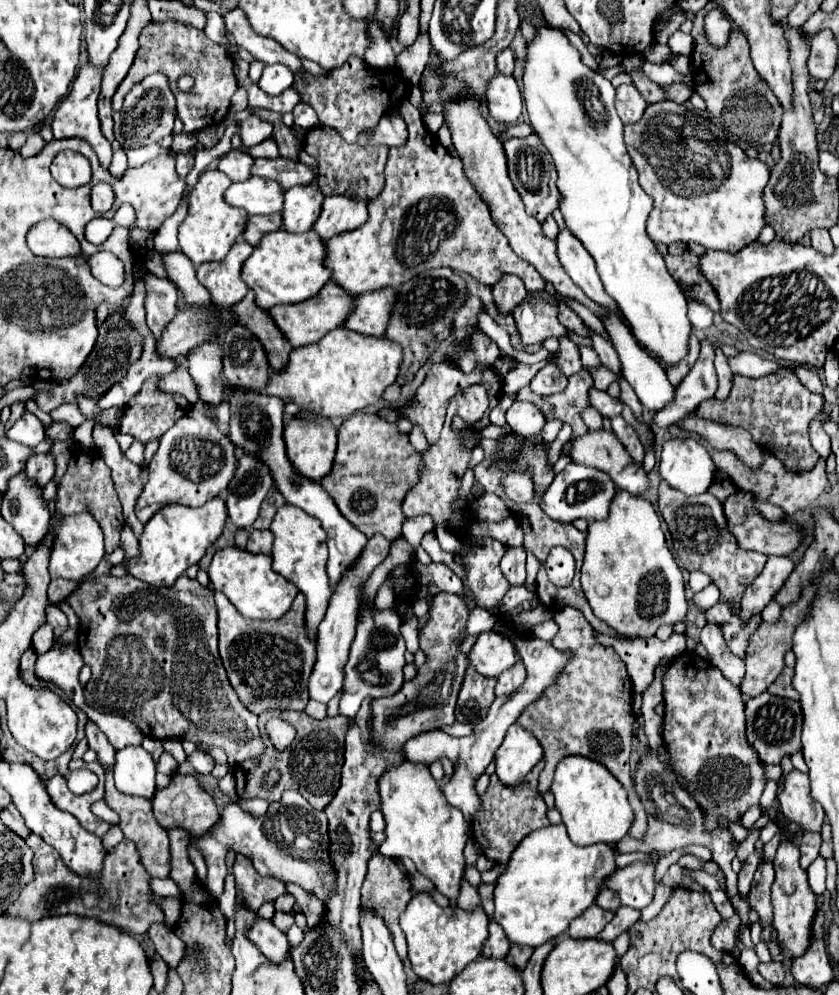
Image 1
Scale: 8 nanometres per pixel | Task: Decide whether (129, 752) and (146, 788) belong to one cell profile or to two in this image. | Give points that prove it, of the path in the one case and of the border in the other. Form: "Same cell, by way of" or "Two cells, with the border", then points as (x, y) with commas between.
Same cell, by way of (136, 770)

